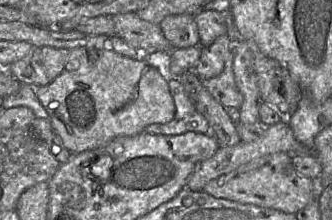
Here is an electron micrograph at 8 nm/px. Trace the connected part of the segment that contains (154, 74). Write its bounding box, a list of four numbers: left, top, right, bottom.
[35,51,175,154]

